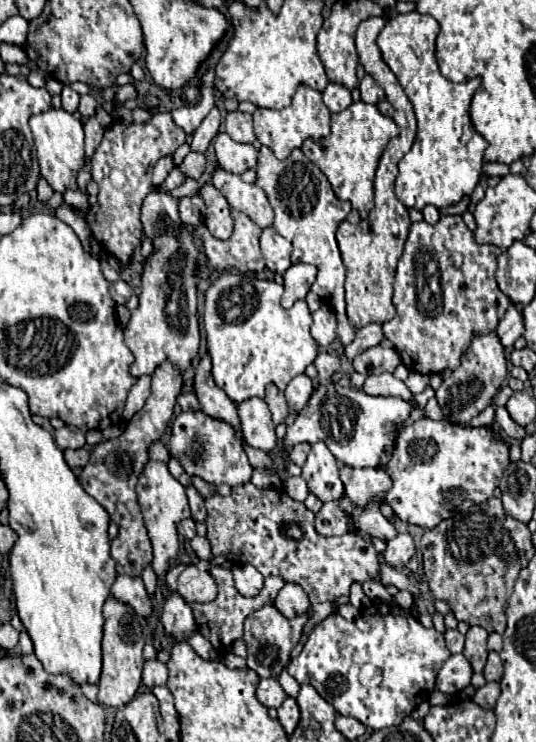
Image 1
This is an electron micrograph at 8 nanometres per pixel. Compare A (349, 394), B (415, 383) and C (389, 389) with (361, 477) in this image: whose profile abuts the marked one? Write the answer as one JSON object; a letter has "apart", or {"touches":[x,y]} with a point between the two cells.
{"A":{"touches":[358,467]},"B":"apart","C":"apart"}

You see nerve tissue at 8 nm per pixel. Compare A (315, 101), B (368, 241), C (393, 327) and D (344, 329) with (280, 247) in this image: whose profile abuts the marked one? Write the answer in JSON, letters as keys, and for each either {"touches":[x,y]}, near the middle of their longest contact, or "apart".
{"A":"apart","B":"apart","C":"apart","D":"apart"}

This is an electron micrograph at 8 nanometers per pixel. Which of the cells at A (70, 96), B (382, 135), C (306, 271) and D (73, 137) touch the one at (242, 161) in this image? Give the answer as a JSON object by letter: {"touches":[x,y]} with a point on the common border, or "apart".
{"A":"apart","B":"apart","C":"apart","D":"apart"}

